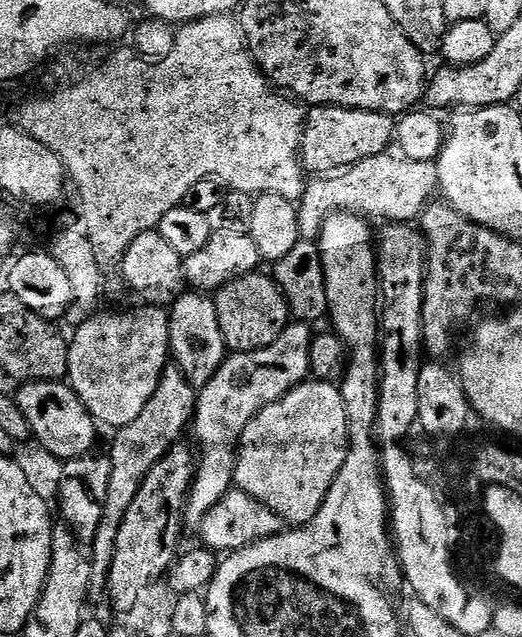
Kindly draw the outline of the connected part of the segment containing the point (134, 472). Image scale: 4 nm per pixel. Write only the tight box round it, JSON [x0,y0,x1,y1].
[90,363,197,603]

